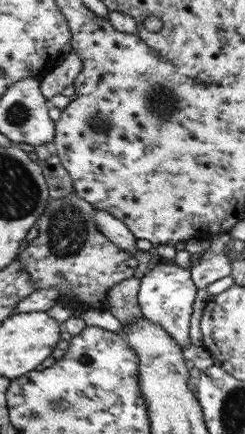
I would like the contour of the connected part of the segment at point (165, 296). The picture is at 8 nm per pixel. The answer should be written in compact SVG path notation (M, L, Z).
M160 261L154 269L146 272L141 279L138 302L141 315L152 324L164 329L180 349L190 345L189 326L197 287L191 279L191 271L176 266L172 262Z

